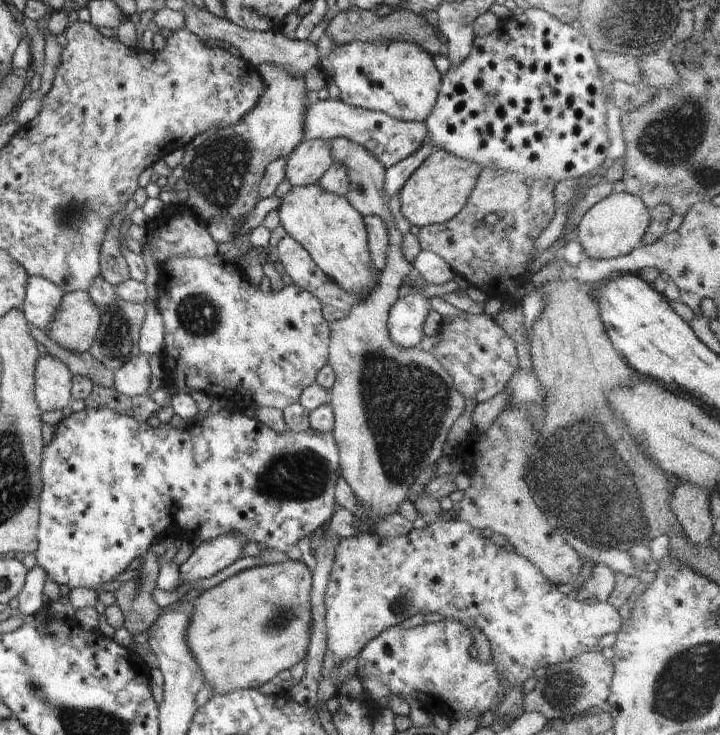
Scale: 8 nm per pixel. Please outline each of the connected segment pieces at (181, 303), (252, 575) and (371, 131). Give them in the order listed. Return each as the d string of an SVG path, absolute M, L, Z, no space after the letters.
M216 251L209 258L168 258L157 268L156 304L163 320L166 354L176 362L176 366L184 366L184 372L200 374L204 388L208 388L188 390L188 386L182 386L178 390L176 384L170 384L174 395L208 392L212 398L228 398L247 410L268 406L283 411L299 402L302 391L313 384L319 370L329 364L331 323L324 318L320 300L308 290L292 283L280 291L265 293L250 284L240 263L228 260Z
M288 560L240 571L206 589L193 600L193 615L186 630L186 644L202 670L204 684L209 685L214 694L226 696L234 690L260 689L266 682L277 678L282 670L304 661L312 630L311 586L312 573L308 567L301 560Z
M339 98L314 101L304 110L304 139L331 141L334 138L346 138L373 154L385 169L414 154L426 142L427 136L424 122L398 120L384 112L344 104Z

